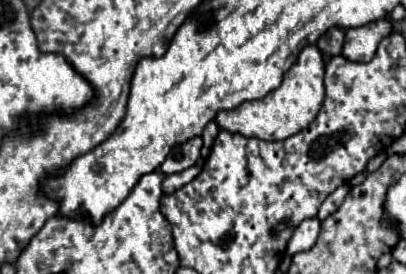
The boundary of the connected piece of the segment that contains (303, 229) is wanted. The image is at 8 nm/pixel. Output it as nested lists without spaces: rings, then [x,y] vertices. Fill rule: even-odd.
[[[309,218],[309,220],[301,222],[293,230],[293,236],[291,236],[289,244],[287,244],[287,254],[293,256],[293,254],[309,250],[315,244],[317,236],[319,236],[319,226],[321,226],[321,222],[317,218]]]

